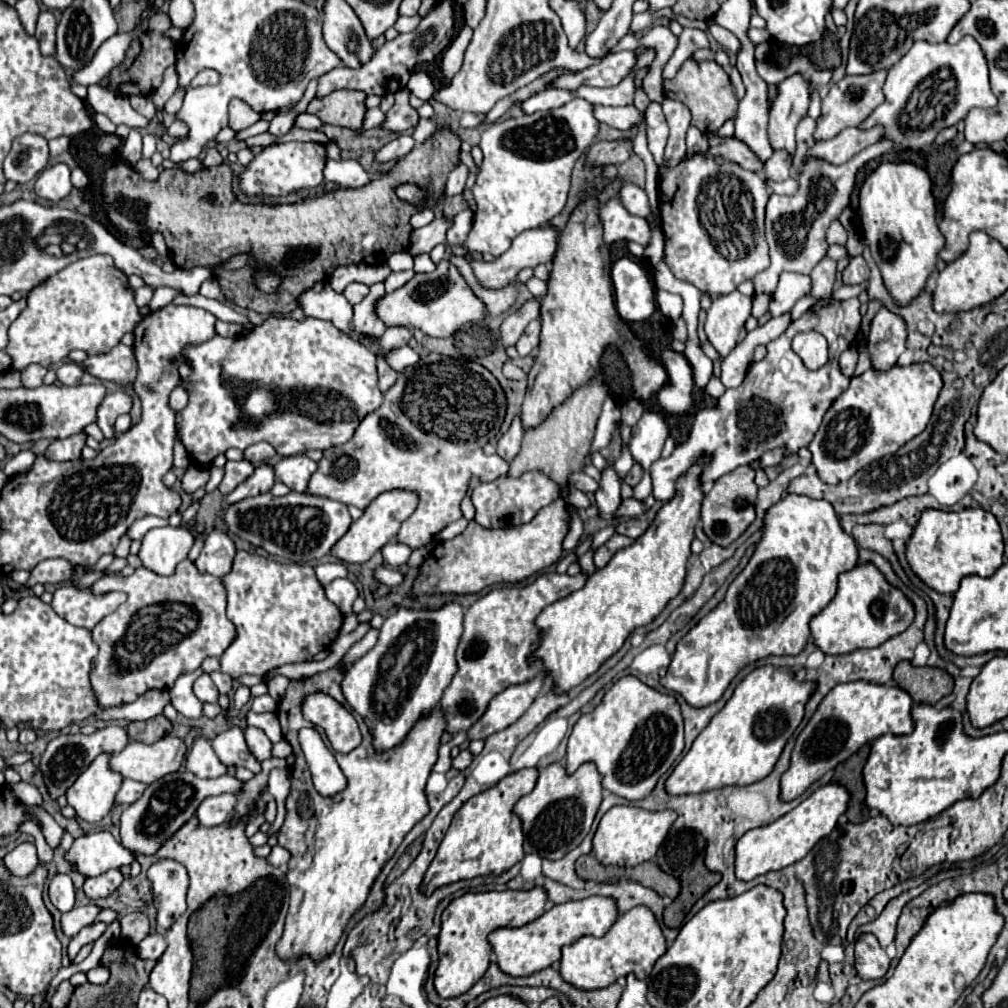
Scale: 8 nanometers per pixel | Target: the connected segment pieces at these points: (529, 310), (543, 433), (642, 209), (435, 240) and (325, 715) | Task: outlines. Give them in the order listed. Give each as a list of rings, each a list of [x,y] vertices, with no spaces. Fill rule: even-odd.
[[[533,297],[533,299],[529,299],[529,301],[525,301],[523,307],[519,307],[517,311],[513,311],[513,313],[507,315],[507,319],[505,319],[503,325],[501,325],[501,337],[503,337],[505,347],[517,343],[517,339],[523,335],[525,327],[527,327],[533,319],[539,317],[539,309],[541,309],[539,299]]]
[[[599,375],[591,379],[589,385],[577,389],[563,405],[559,405],[543,425],[537,429],[525,431],[523,447],[519,455],[511,461],[507,475],[521,477],[527,471],[541,471],[549,479],[553,479],[559,487],[565,487],[569,477],[583,467],[583,459],[591,449],[591,441],[595,435],[595,425],[601,413],[601,405],[607,397],[607,387],[601,383]]]
[[[623,183],[623,187],[621,187],[621,203],[635,217],[647,217],[651,213],[645,191],[641,187],[633,185],[633,183]]]
[[[443,215],[443,217],[435,219],[433,223],[429,223],[427,227],[415,229],[413,235],[411,235],[411,247],[409,247],[409,253],[411,253],[411,255],[417,255],[417,253],[429,253],[435,245],[447,243],[445,235],[447,235],[447,229],[449,229],[451,225],[453,225],[453,219]]]
[[[309,695],[303,703],[303,715],[327,733],[327,739],[339,753],[349,753],[361,743],[361,733],[353,715],[329,695]]]

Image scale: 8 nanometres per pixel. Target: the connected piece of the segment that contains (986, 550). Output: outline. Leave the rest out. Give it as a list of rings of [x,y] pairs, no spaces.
[[[967,507],[959,513],[945,513],[925,509],[921,519],[913,527],[913,535],[907,541],[905,557],[913,573],[937,593],[955,593],[959,581],[967,575],[991,577],[1003,563],[1003,537],[997,519],[981,509]]]

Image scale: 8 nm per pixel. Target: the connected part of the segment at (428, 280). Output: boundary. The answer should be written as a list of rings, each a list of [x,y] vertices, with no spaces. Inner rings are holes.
[[[443,259],[433,273],[417,273],[407,285],[377,301],[377,317],[385,327],[415,327],[431,337],[451,337],[461,325],[483,319],[485,305],[471,293],[457,267]]]

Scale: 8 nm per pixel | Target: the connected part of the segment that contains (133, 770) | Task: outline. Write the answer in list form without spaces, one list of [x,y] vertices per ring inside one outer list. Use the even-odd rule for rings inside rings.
[[[165,735],[153,745],[131,741],[121,753],[111,755],[109,767],[123,779],[141,781],[145,785],[173,773],[181,767],[187,747],[179,737]]]

